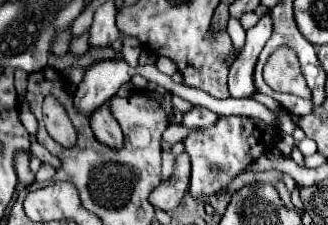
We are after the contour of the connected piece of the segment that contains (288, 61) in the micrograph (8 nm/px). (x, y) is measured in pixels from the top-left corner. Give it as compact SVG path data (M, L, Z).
M288 46L276 48L276 52L268 58L264 66L264 80L276 92L288 92L305 99L311 98L311 90L300 72L298 56Z

